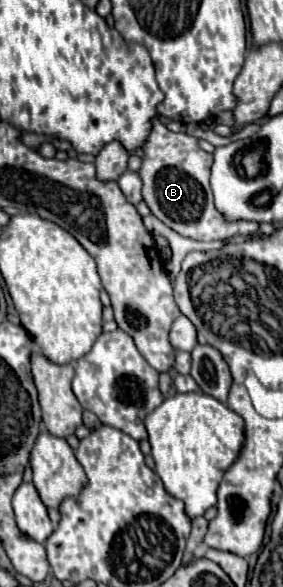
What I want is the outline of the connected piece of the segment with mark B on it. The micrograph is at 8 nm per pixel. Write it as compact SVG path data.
M158 117L150 119L152 123L152 131L146 139L144 145L144 157L142 157L142 167L140 167L140 177L142 177L142 195L144 201L148 203L150 211L170 229L174 229L176 233L196 239L196 241L216 241L216 239L230 239L236 235L252 235L258 231L258 223L254 221L228 221L212 203L212 191L208 185L208 175L210 175L210 167L212 167L212 153L206 153L198 147L198 139L190 137L186 133L172 133L168 131Z

